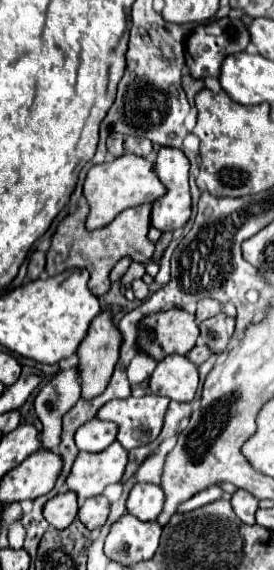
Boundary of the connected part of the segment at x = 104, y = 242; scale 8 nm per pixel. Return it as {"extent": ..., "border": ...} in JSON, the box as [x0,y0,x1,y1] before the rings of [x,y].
{"extent":[46,204,154,298],"border":[[[150,204],[128,208],[126,212],[120,212],[108,226],[88,232],[84,226],[84,220],[88,216],[88,206],[78,206],[76,212],[68,214],[60,224],[52,238],[52,246],[46,254],[46,274],[56,276],[68,268],[84,268],[90,272],[90,290],[94,296],[102,298],[110,290],[108,274],[116,266],[116,262],[124,256],[128,256],[132,262],[146,264],[146,260],[152,258],[154,244],[148,240],[148,228],[150,228]]]}

